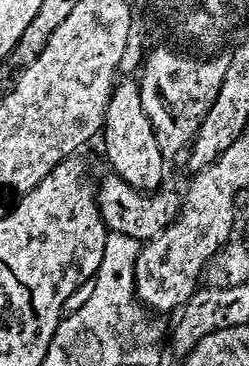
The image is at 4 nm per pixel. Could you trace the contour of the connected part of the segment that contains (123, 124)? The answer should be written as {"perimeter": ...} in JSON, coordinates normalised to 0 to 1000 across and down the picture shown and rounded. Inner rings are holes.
{"perimeter":[[[466,232],[438,262],[438,284],[422,295],[422,328],[406,358],[414,410],[430,418],[442,462],[502,503],[562,525],[622,525],[643,516],[639,495],[655,486],[655,443],[663,426],[631,404],[631,377],[614,372],[614,350],[582,317],[582,295],[566,295],[566,262],[554,232]]]}

